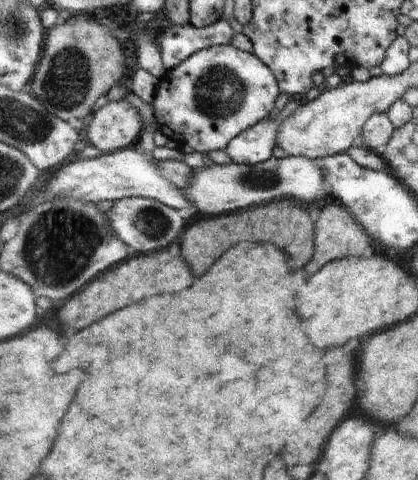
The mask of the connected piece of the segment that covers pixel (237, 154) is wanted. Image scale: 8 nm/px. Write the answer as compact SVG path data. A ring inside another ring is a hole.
M291 96L278 114L266 117L266 120L261 120L257 125L247 128L234 138L225 148L232 163L257 165L268 160L272 156L274 146L277 145L278 131L282 121L289 117L298 105L295 96Z

